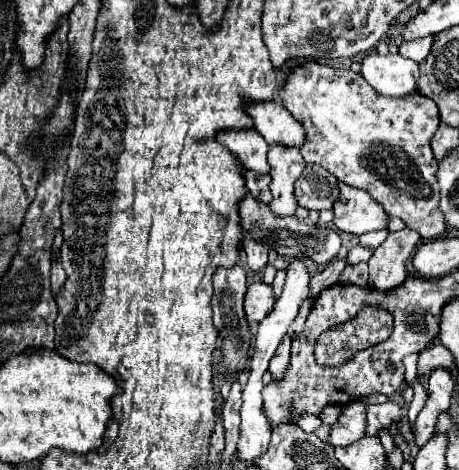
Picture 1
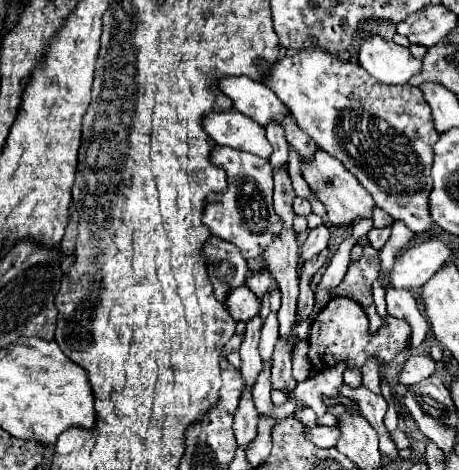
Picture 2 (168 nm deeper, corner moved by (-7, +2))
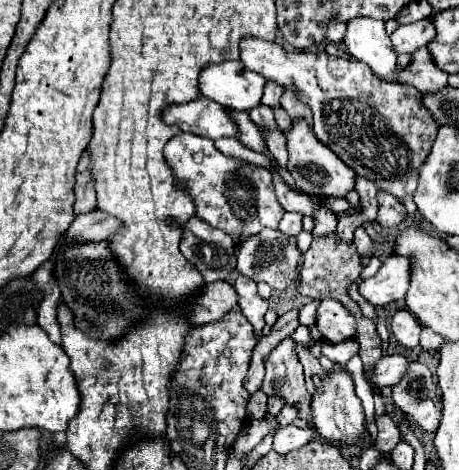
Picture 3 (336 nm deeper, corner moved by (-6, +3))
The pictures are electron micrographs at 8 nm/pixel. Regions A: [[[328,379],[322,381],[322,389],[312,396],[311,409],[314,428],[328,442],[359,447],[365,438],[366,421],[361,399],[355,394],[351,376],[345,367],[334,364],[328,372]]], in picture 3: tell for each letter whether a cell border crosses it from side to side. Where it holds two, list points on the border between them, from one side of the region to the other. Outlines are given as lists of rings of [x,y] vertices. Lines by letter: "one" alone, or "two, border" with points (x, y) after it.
A: one

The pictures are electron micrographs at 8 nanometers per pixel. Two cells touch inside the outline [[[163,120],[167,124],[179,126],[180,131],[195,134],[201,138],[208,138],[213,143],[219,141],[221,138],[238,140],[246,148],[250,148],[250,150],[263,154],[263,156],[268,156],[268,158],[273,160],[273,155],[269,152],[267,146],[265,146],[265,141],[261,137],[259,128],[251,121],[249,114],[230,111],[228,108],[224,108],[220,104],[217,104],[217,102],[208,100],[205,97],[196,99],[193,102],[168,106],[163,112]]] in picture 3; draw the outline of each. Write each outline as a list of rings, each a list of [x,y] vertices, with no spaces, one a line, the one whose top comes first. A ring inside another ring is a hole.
[[[205,97],[168,106],[163,112],[163,120],[179,126],[180,131],[208,138],[213,143],[221,138],[237,140],[240,136],[230,110]]]
[[[231,110],[232,117],[239,127],[240,136],[238,141],[254,150],[263,156],[268,156],[268,158],[273,160],[273,155],[269,152],[267,146],[265,146],[265,141],[261,137],[260,130],[257,128],[257,125],[251,121],[249,114],[247,113],[236,113],[236,111]]]

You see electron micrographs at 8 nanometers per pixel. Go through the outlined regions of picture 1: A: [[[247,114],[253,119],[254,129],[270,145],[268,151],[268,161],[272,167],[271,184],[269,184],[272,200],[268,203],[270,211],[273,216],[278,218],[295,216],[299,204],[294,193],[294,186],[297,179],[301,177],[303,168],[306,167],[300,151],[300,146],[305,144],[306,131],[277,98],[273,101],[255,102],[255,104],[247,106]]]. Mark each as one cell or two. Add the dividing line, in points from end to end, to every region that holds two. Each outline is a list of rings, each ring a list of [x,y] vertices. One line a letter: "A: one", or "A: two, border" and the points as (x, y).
A: two, border (270, 145), (275, 143), (299, 148)

